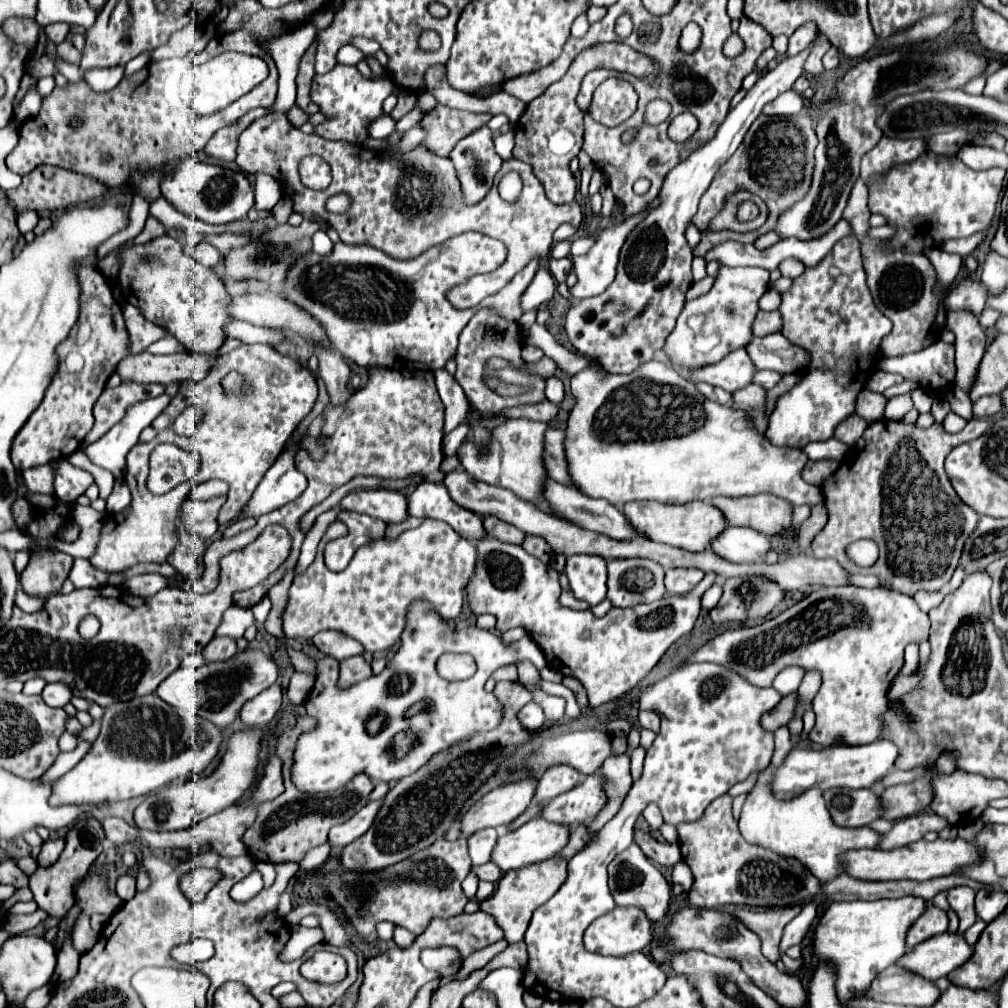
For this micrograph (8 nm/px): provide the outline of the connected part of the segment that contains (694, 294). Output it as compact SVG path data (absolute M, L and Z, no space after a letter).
M706 276L704 280L700 280L700 282L694 282L692 286L690 286L690 290L688 290L688 294L686 294L686 298L690 300L690 298L698 298L698 296L702 296L702 294L706 294L710 288L712 288L712 284L714 284L714 280L716 280L716 276Z

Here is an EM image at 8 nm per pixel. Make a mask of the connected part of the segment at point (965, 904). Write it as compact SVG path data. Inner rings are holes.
M954 886L948 892L948 904L950 908L958 914L960 926L958 934L964 934L974 922L976 922L976 912L974 912L974 890L968 886Z

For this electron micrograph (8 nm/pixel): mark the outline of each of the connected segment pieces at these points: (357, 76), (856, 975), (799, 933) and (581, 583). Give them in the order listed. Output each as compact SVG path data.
M336 64L328 74L312 78L310 98L320 106L320 112L328 116L328 122L316 126L316 134L328 140L346 140L346 142L364 142L368 138L368 124L382 116L382 102L394 90L394 82L390 80L368 80L364 78L356 66Z
M916 896L884 898L874 902L834 902L828 906L816 926L814 950L820 960L828 960L836 966L836 990L844 1006L854 998L862 998L866 990L870 990L872 980L908 952L904 944L906 934L924 912L926 900Z
M816 898L810 902L810 904L806 904L804 908L802 908L802 912L784 928L784 936L782 936L782 942L780 942L780 950L784 952L786 948L790 948L790 946L794 946L794 944L800 944L804 938L806 938L806 934L808 934L808 930L810 930L810 924L814 922L814 918L816 918L816 910L818 910L818 902L816 902Z
M574 554L566 558L566 576L576 598L596 606L606 598L606 560Z

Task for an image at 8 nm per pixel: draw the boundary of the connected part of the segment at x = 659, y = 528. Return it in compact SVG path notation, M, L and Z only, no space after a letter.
M648 500L646 502L628 502L624 506L624 514L650 540L664 542L664 544L670 544L676 548L686 548L690 552L708 550L712 540L718 538L728 526L726 516L716 506L712 506L712 502L688 502L682 506L672 506L672 504L664 504L664 502L648 502Z

